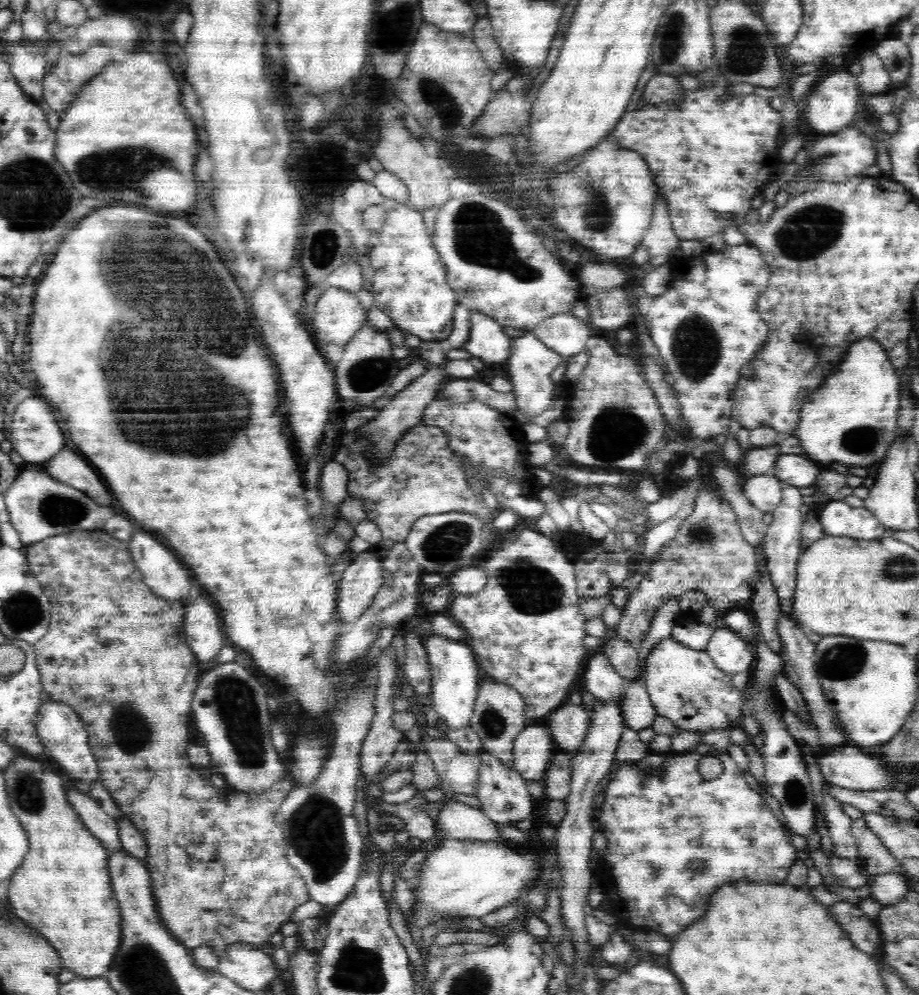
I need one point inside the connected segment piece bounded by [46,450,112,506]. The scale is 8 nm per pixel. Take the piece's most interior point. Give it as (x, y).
(68, 468)

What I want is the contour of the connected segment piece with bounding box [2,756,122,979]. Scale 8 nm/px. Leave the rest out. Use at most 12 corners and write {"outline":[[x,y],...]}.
{"outline":[[2,770],[30,838],[8,904],[66,969],[104,976],[122,918],[109,852],[64,780]]}

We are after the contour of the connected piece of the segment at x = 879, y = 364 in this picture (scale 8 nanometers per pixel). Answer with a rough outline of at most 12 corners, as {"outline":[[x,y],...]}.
{"outline":[[873,338],[812,392],[795,435],[822,470],[877,466],[899,376]]}

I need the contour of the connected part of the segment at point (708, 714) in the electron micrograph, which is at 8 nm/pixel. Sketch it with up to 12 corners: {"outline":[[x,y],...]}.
{"outline":[[671,636],[645,660],[658,716],[734,729],[742,691],[705,651]]}

